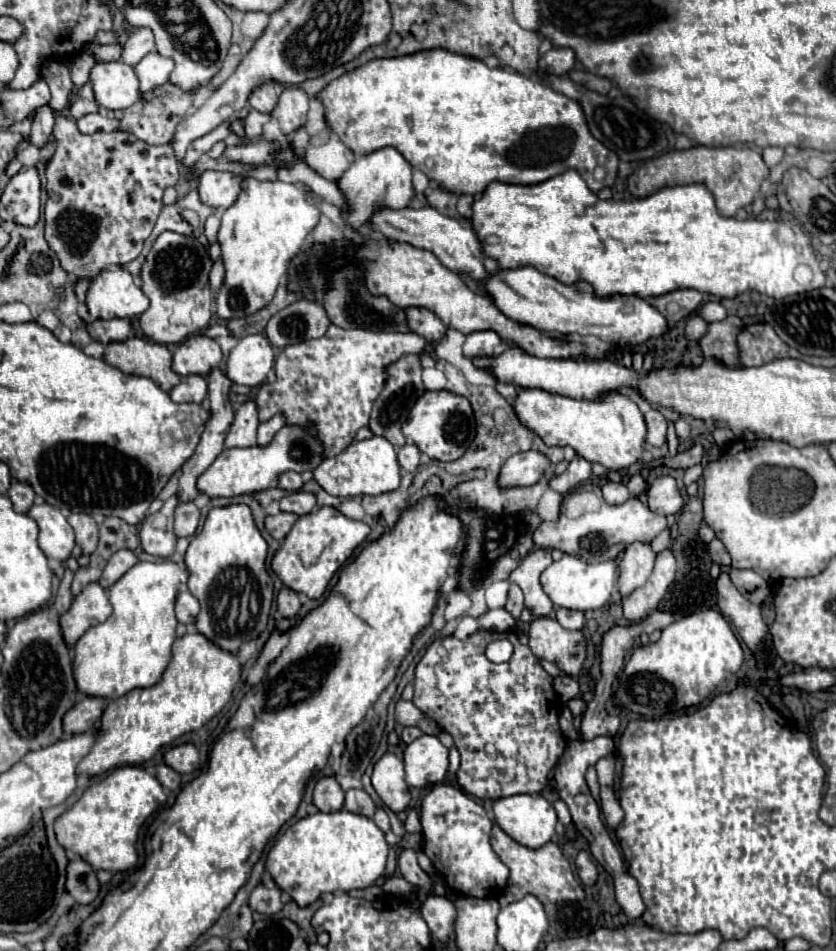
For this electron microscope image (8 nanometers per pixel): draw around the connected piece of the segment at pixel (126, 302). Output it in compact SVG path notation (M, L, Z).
M110 268L100 272L88 286L86 306L92 318L134 318L148 310L148 298L134 284L130 272Z

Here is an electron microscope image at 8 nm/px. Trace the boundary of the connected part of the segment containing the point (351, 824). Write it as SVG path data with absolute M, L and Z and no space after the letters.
M316 812L290 826L272 846L266 858L266 870L282 892L290 894L298 906L308 906L324 892L348 892L368 888L384 878L390 846L384 832L366 816L346 812Z

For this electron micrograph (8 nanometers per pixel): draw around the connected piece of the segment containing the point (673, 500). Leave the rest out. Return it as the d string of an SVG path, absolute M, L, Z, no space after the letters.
M660 476L648 488L648 508L660 516L676 514L684 506L684 498L678 482L672 476Z

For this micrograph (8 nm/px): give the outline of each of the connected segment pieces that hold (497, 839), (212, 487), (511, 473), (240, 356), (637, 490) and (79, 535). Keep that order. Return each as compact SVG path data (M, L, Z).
M494 824L492 826L492 848L500 856L500 860L510 868L506 892L510 892L516 900L520 900L526 894L534 894L542 904L584 900L584 896L586 896L584 888L576 878L572 878L570 862L566 860L566 856L558 848L558 844L548 842L542 848L530 850L530 848L518 844L516 840L512 840L498 824Z
M284 424L272 438L268 446L250 446L250 448L226 448L212 466L198 478L198 488L202 494L208 494L210 498L220 496L240 496L240 494L256 494L262 492L278 482L278 478L292 470L292 472L306 472L314 470L324 460L324 444L318 440L318 436L310 434L310 428L314 424L296 426L296 424Z
M536 450L520 452L520 454L510 456L508 462L502 466L498 482L502 488L530 486L530 484L536 484L550 466L552 464L548 456L542 452L536 452Z
M250 334L230 350L224 372L234 384L256 388L266 380L272 366L274 352L266 334Z
M634 474L630 478L630 482L628 482L628 490L630 490L632 496L640 496L642 492L646 492L646 488L648 488L648 484L646 484L646 480L640 474Z
M70 514L70 526L76 532L76 544L82 548L84 554L92 554L98 544L98 524L88 514Z

